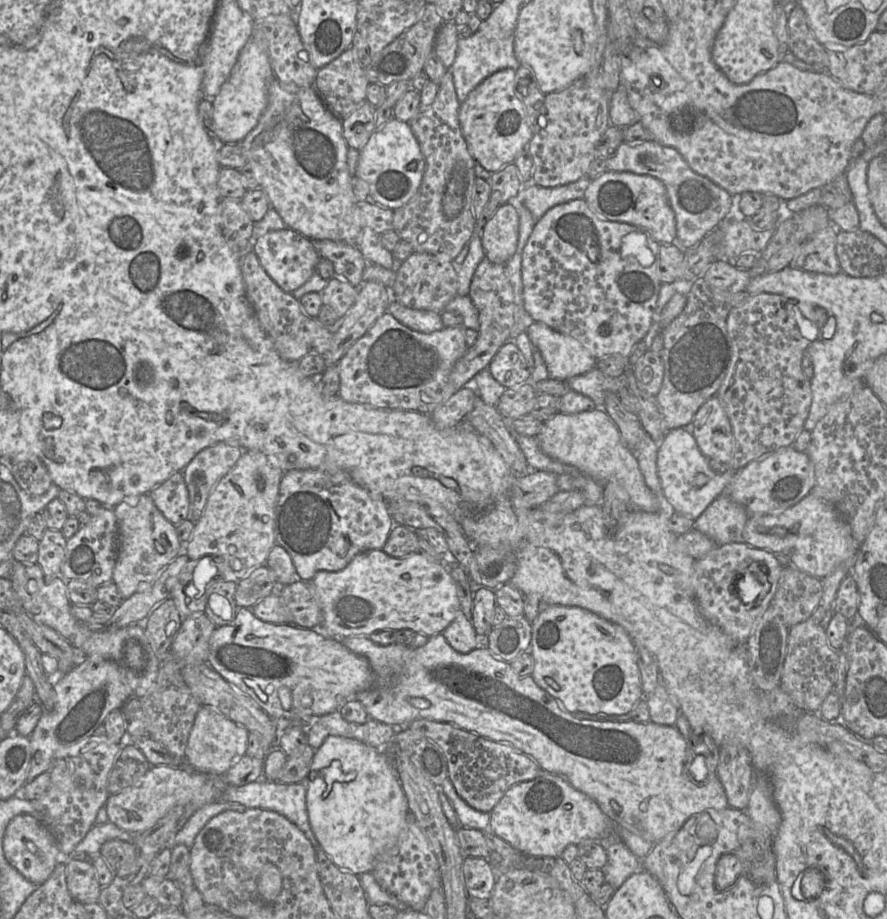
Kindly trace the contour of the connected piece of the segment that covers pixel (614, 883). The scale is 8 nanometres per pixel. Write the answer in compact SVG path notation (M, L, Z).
M619 839L602 841L607 853L607 863L603 870L605 881L617 890L632 874L641 868L637 858Z

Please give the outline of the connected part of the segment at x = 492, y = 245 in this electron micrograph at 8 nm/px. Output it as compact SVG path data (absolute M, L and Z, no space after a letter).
M501 204L481 232L485 257L493 263L506 263L515 253L519 216L513 205Z

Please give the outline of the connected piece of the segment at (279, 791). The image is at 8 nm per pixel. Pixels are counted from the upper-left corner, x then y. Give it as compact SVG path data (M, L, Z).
M259 779L243 786L225 785L222 789L221 799L227 802L237 802L247 808L260 808L271 810L286 817L295 824L309 840L315 853L321 849L311 829L308 813L306 809L306 784L298 783L281 783L277 781L267 781Z

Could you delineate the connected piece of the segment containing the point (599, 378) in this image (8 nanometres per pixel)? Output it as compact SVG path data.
M597 366L584 374L571 377L565 382L571 390L592 399L597 408L603 408L606 392L618 393L620 389L627 387L624 375L610 377Z

